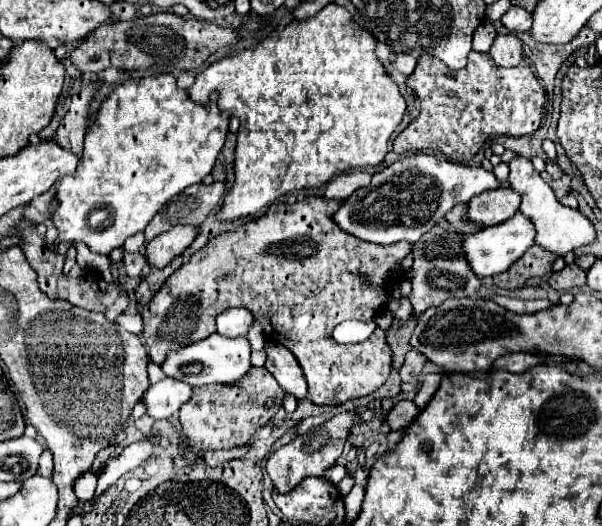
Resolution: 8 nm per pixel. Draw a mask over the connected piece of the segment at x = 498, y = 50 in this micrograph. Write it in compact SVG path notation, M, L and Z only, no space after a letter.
M508 33L508 35L496 35L492 47L490 47L490 57L496 61L496 65L500 67L514 67L522 61L524 57L524 43L514 35L514 33Z

